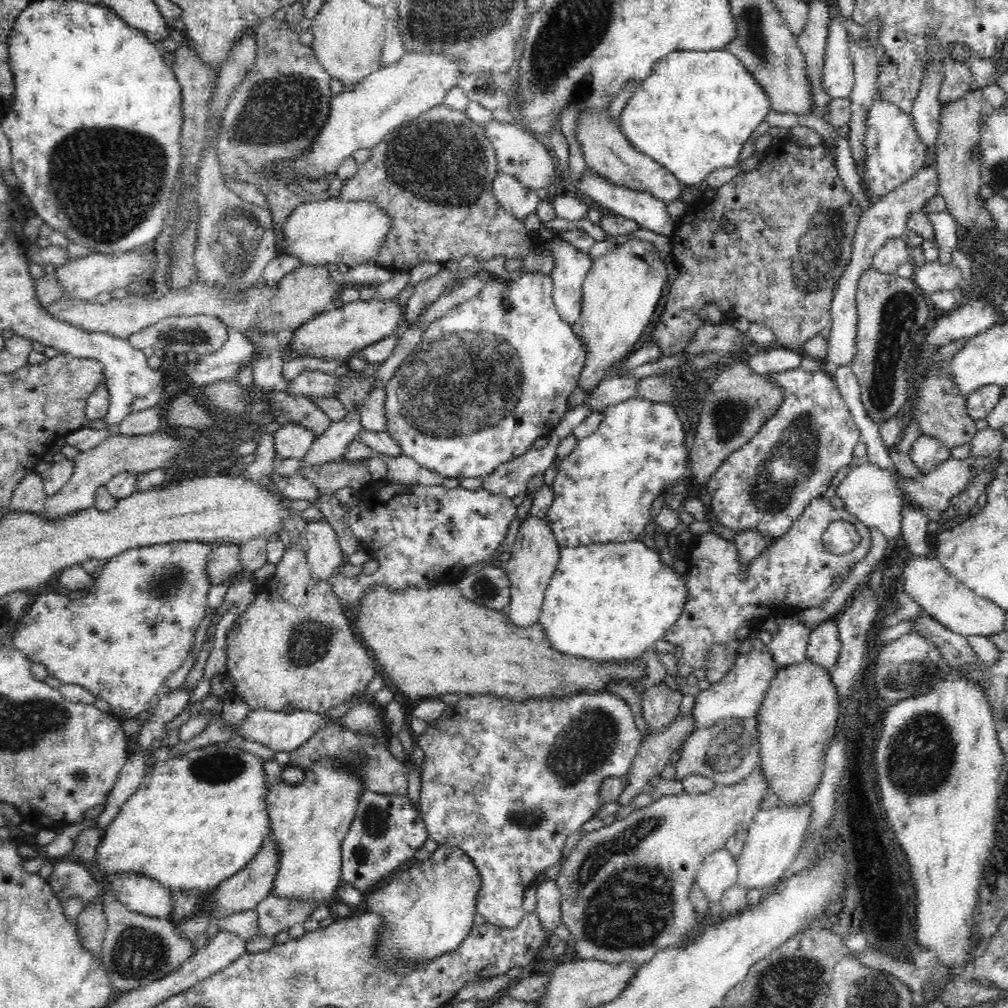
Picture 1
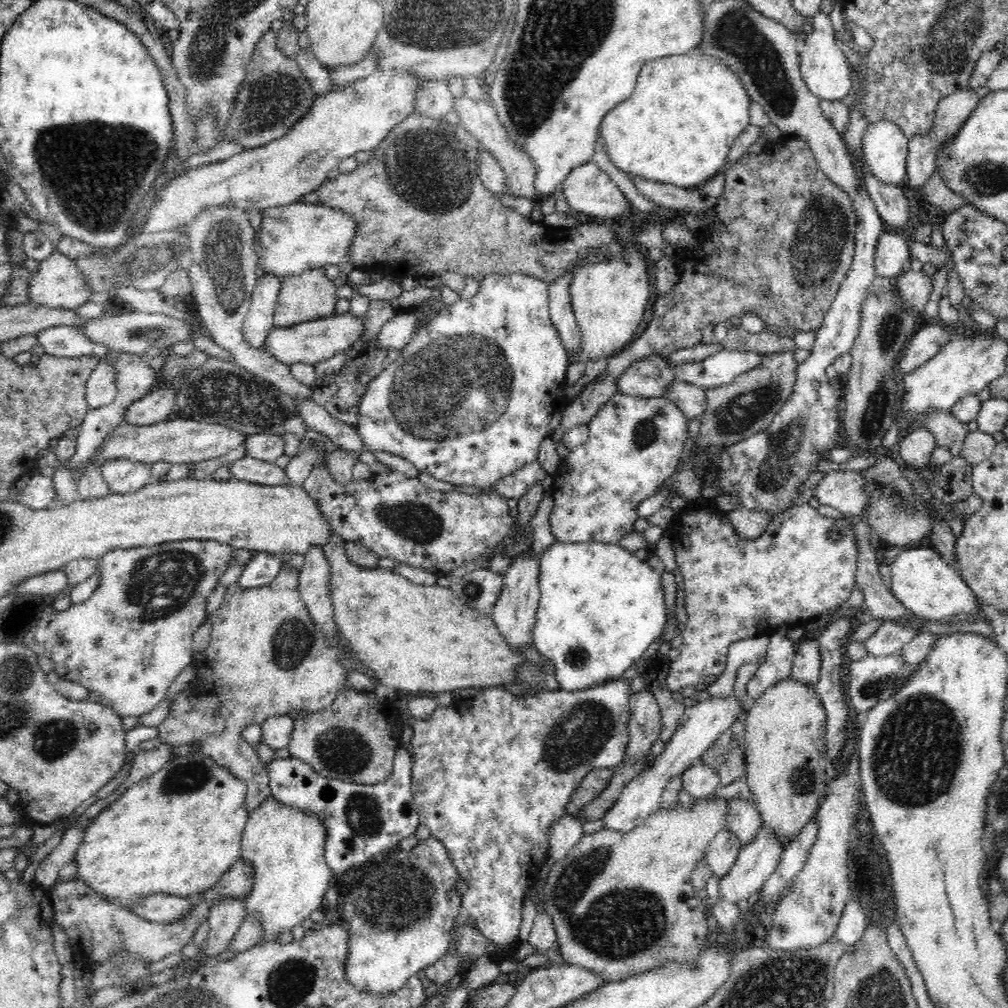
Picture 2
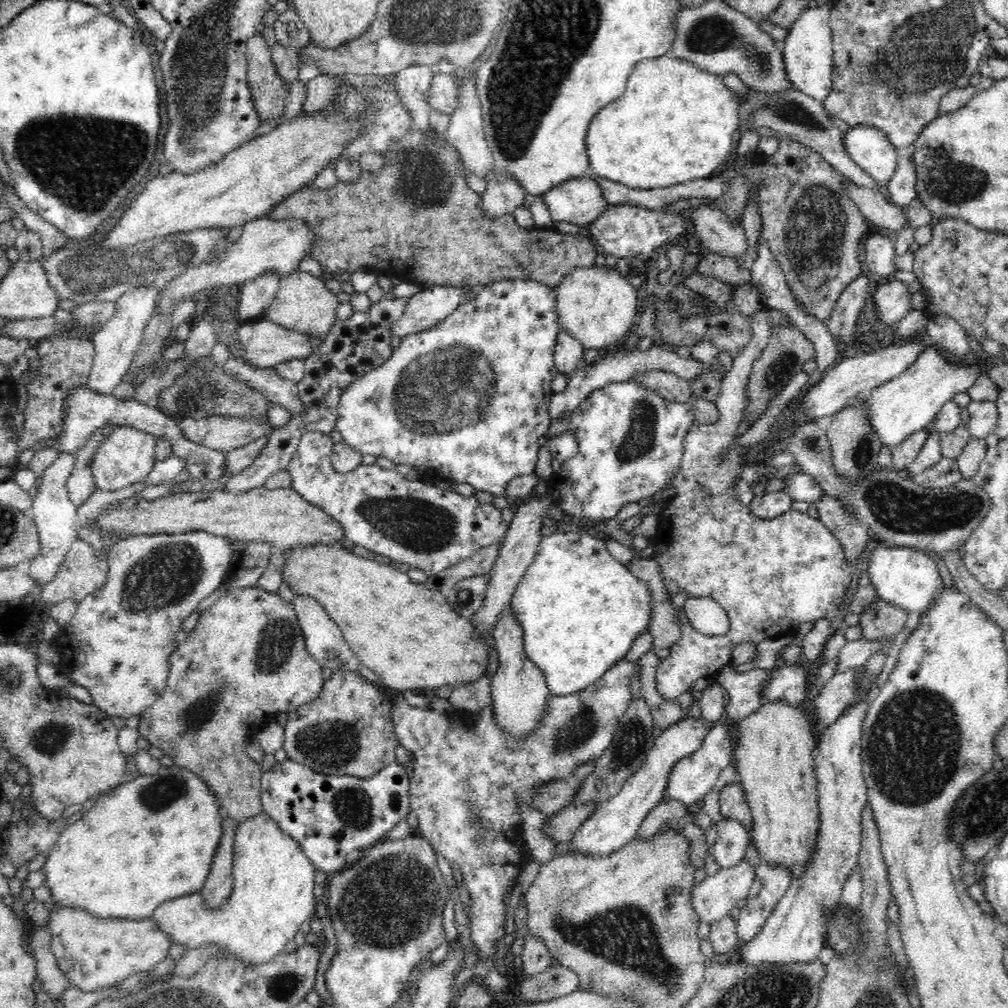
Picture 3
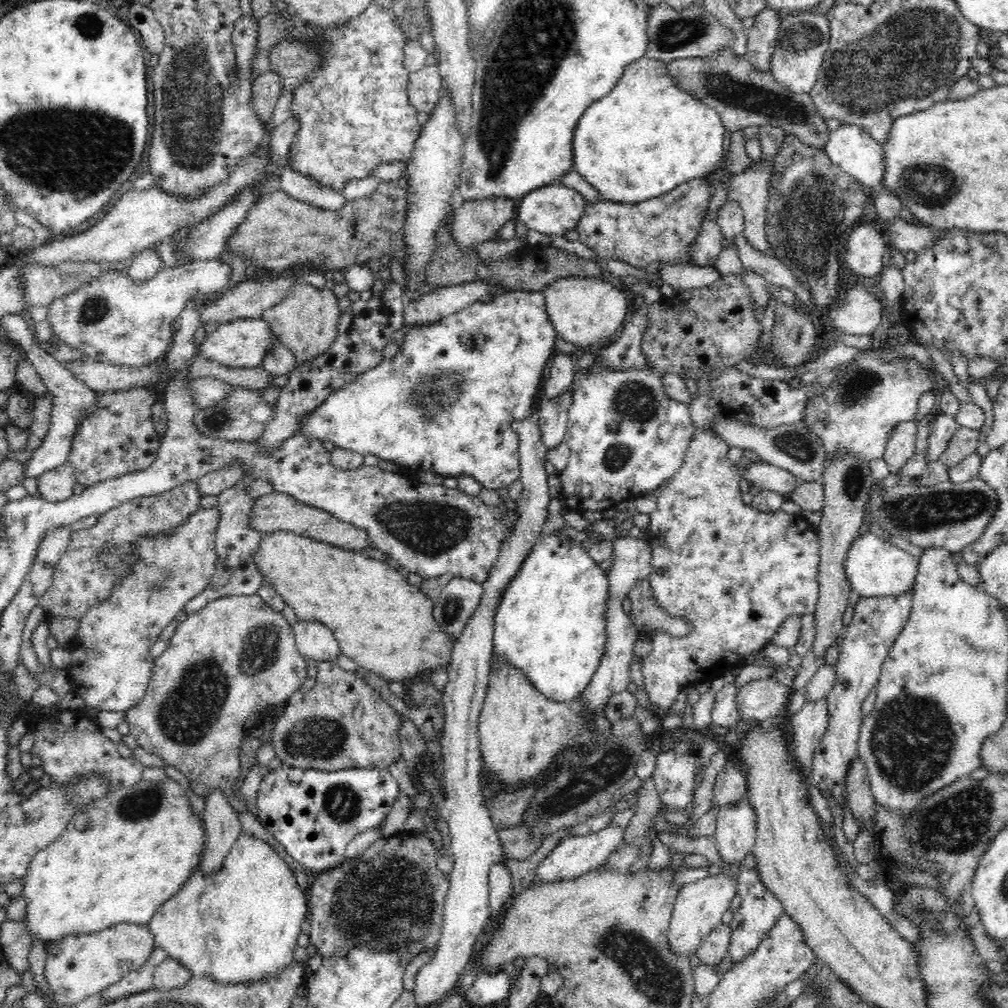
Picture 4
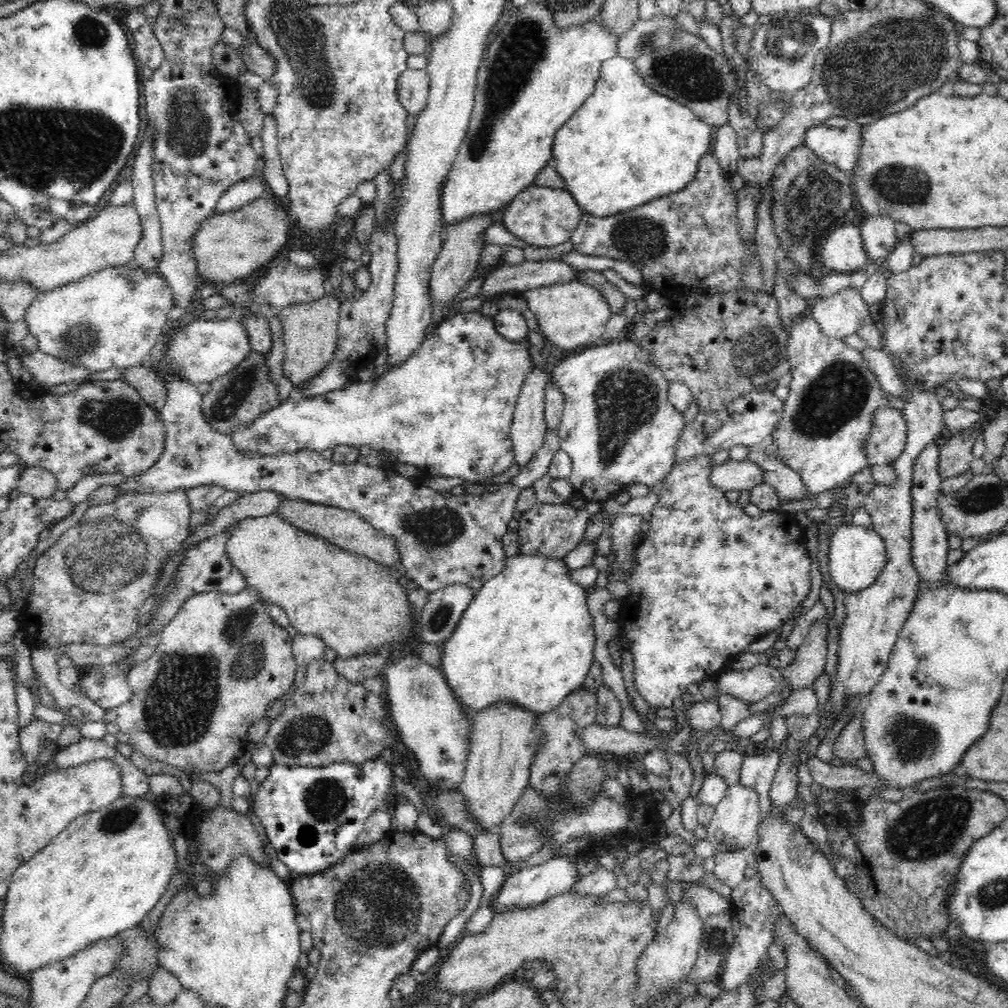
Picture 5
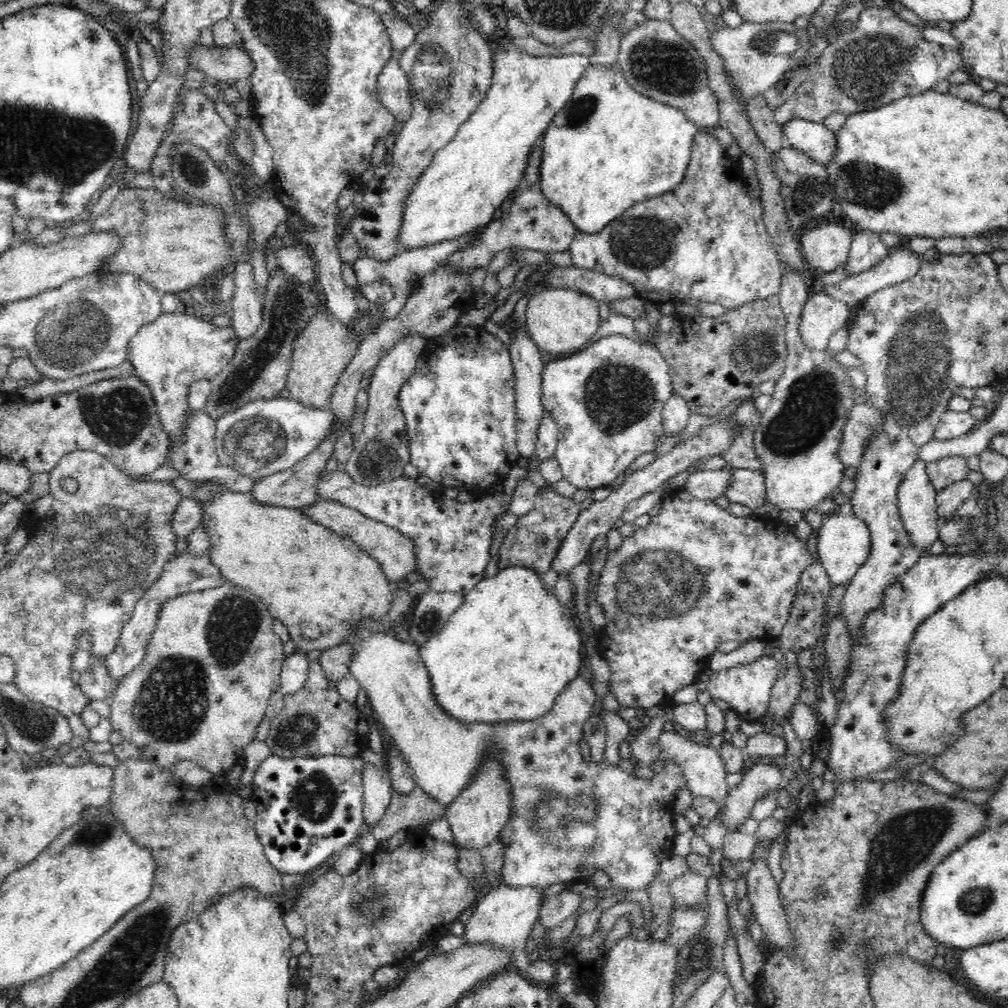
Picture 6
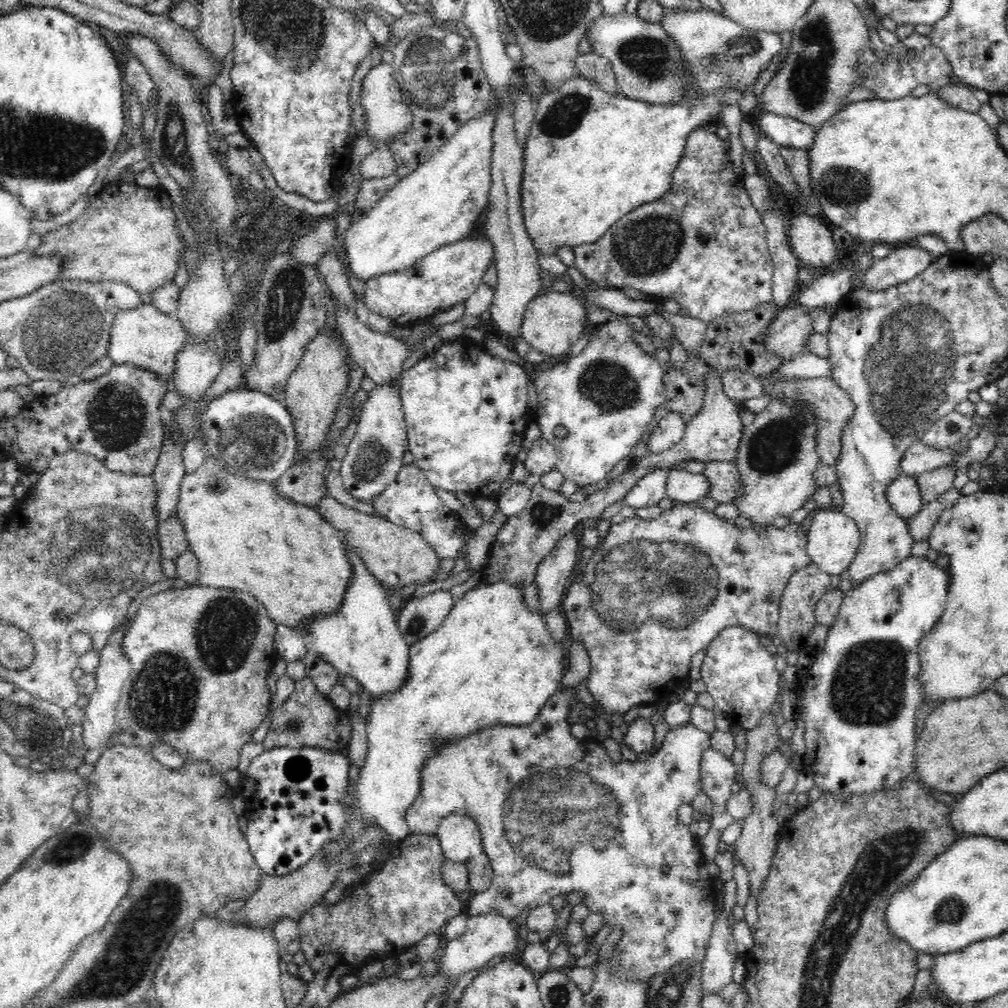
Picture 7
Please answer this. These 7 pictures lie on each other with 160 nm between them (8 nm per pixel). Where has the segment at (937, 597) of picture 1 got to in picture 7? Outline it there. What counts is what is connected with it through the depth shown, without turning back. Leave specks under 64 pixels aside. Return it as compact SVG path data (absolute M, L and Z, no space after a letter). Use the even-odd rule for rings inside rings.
M818 508L813 514L807 530L807 553L811 562L828 574L846 574L861 544L861 534L857 524L843 510L831 511Z

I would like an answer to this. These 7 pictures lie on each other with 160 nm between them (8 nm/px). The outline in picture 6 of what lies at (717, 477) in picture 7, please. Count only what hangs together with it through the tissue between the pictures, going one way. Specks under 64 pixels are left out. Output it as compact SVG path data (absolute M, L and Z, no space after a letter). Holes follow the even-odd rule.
M732 468L726 498L730 502L744 504L751 509L760 508L766 502L766 487L763 474L746 468Z

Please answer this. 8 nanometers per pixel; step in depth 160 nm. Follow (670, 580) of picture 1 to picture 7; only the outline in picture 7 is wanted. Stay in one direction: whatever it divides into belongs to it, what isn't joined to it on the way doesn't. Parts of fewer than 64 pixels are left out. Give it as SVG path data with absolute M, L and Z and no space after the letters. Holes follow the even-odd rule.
M482 582L477 587L470 589L462 598L454 603L446 620L438 626L436 630L432 631L432 634L410 645L410 674L408 674L410 678L408 678L408 682L402 686L402 690L392 692L392 694L384 694L384 696L380 696L378 700L372 699L368 722L365 723L368 738L366 758L364 764L359 768L357 781L349 780L347 784L346 811L358 809L358 812L363 816L364 830L370 828L370 826L379 826L383 828L386 836L388 836L388 839L392 842L399 842L411 833L406 822L406 814L410 806L412 806L420 795L420 776L422 776L422 768L424 768L426 760L438 750L438 746L456 743L474 732L479 732L484 728L494 725L521 726L531 724L536 720L538 713L542 710L542 706L545 706L546 702L560 690L560 684L568 670L568 668L565 670L566 666L564 665L564 661L566 660L564 653L562 653L564 642L556 643L552 640L543 617L544 615L538 612L531 612L528 607L526 607L522 596L522 588L512 586L509 582L496 582L491 584Z

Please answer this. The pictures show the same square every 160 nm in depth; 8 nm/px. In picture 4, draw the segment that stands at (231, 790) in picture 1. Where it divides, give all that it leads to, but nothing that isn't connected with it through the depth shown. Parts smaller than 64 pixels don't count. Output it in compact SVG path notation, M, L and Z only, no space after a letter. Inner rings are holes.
M165 777L162 782L146 782L142 780L136 786L126 788L113 788L111 792L101 800L92 802L88 805L82 805L76 813L74 813L62 834L52 844L38 851L33 861L28 865L24 878L23 894L26 898L26 913L23 922L25 923L28 936L31 939L36 938L44 942L46 949L54 947L59 941L70 937L71 934L90 934L104 930L114 925L130 922L138 925L144 925L151 921L156 909L163 905L169 898L172 898L185 884L189 876L201 864L201 856L204 850L203 844L205 840L205 830L202 827L197 816L192 815L192 809L188 798L186 797L185 784L180 785L171 778Z

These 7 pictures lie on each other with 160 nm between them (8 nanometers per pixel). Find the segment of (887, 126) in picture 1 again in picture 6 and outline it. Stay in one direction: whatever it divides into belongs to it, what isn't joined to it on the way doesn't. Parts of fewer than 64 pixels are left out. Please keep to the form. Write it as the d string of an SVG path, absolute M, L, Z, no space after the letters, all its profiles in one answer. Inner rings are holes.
M795 118L785 122L781 129L786 145L801 150L816 162L827 163L836 152L835 134L823 122Z

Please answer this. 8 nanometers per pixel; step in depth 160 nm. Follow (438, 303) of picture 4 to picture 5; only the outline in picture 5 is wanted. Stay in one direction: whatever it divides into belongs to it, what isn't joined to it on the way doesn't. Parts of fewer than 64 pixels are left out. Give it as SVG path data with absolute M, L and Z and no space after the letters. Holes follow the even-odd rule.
M542 260L510 266L502 262L484 280L480 297L497 298L501 292L512 290L520 293L548 284L578 281L580 271L564 261Z

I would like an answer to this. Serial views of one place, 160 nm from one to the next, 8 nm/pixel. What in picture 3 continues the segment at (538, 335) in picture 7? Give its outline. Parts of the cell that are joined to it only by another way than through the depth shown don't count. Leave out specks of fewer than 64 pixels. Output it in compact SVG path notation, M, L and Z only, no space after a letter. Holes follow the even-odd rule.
M590 267L571 270L555 288L557 316L560 327L572 335L585 348L608 348L620 345L633 326L638 309L636 289L620 275L616 268Z

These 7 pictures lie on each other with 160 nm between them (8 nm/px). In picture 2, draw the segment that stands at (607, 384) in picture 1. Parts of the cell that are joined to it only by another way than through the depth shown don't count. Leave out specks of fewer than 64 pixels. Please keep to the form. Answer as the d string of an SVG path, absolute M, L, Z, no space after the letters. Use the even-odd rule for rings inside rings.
M650 355L633 362L618 378L618 392L642 398L662 398L675 379L673 368L664 357Z

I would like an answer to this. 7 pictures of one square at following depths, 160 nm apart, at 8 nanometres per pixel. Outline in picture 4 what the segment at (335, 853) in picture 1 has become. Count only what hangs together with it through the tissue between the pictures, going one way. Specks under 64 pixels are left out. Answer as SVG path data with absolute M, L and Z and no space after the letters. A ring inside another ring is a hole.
M241 832L222 868L206 875L198 867L182 888L159 906L148 923L156 942L169 958L185 966L191 976L210 976L222 984L246 984L274 976L293 961L300 924L309 916L306 892L296 883L294 871L262 839Z

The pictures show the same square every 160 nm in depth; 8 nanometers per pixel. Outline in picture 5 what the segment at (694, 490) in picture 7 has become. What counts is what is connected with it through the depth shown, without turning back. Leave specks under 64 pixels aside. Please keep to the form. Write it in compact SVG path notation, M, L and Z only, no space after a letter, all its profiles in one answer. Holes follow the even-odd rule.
M728 460L724 464L714 466L709 474L709 481L714 488L728 492L728 490L750 490L757 484L765 482L762 467L753 461Z

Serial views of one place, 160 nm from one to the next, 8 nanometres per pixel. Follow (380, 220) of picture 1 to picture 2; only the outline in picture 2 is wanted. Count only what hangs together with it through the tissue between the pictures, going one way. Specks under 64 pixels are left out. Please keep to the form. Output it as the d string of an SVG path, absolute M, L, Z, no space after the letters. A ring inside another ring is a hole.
M306 202L270 208L262 214L262 226L255 232L256 255L260 261L261 274L275 274L283 280L328 264L338 266L347 276L355 269L350 263L350 246L356 238L358 223L350 215Z

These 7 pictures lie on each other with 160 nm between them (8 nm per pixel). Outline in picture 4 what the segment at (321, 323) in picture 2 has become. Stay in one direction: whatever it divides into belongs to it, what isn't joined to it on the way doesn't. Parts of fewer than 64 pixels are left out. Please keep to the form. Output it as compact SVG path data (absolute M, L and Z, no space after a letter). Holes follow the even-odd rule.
M250 318L242 320L232 320L226 324L220 324L216 332L205 334L204 340L197 350L203 358L211 360L220 366L229 366L230 368L254 368L261 366L262 359L269 352L269 348L276 343L280 343L275 337L274 331L263 319Z

